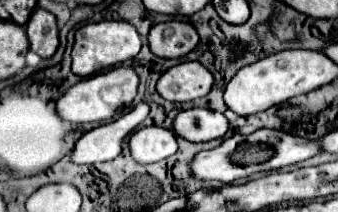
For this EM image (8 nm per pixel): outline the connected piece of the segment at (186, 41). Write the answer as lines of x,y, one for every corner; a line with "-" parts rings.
161,22
149,32
149,48
159,58
181,58
199,42
197,30
189,22

